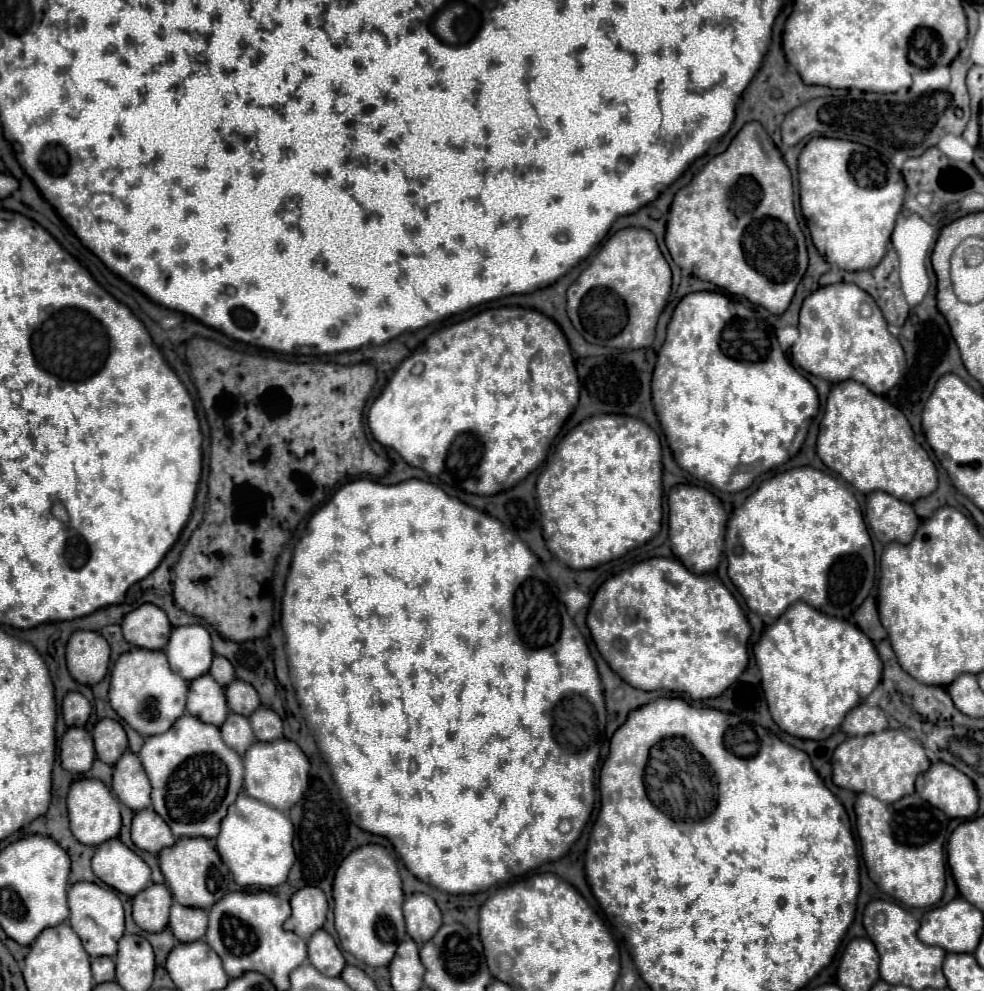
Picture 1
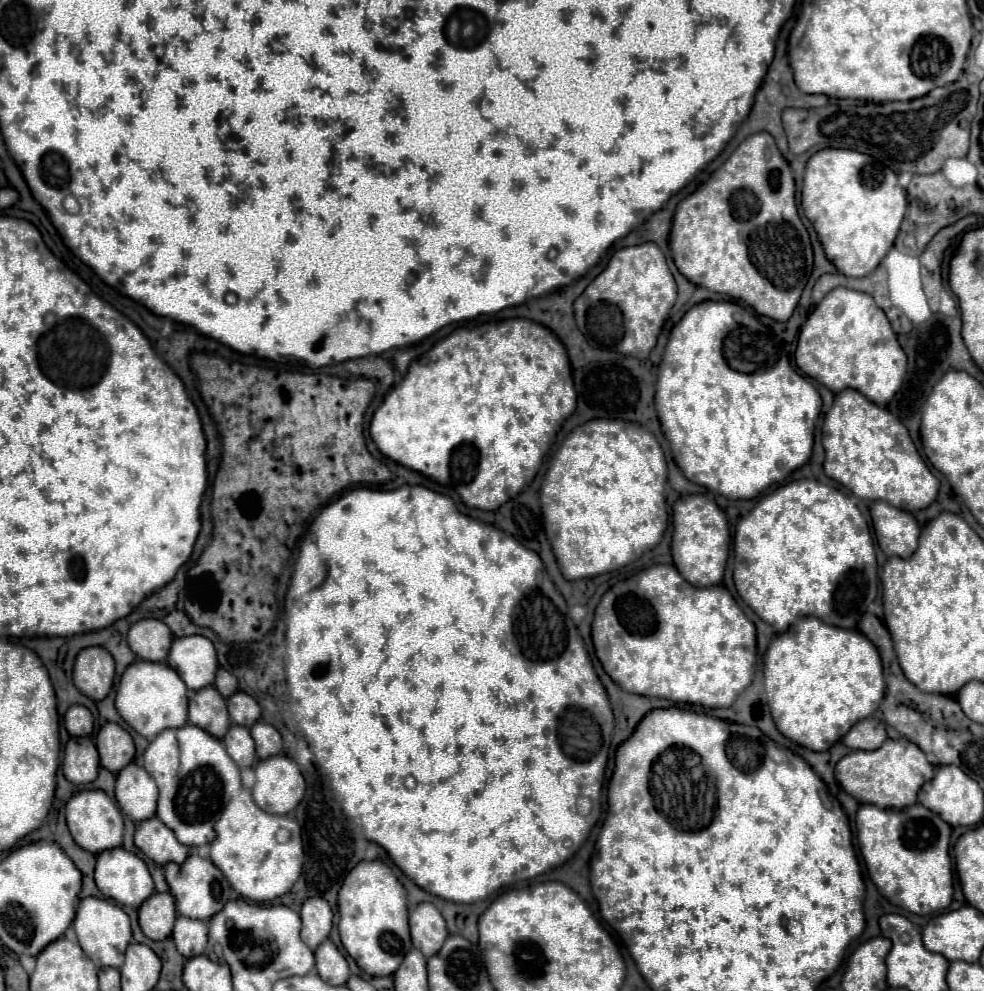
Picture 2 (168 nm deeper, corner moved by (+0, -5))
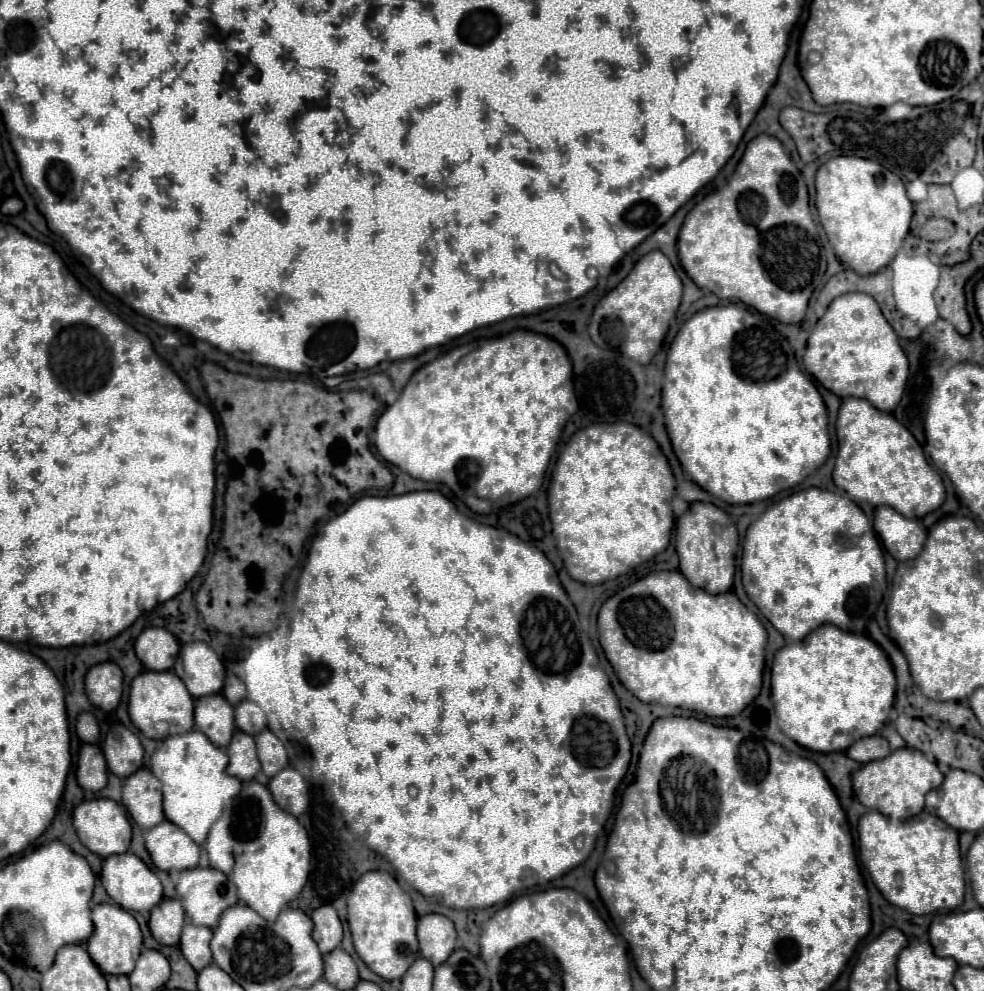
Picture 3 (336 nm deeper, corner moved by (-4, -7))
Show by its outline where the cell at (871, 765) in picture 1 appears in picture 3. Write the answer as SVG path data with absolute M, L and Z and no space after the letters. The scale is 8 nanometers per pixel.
M903 747L887 755L885 759L875 759L851 773L855 797L869 809L881 811L883 815L907 819L917 815L925 805L925 793L943 783L943 773L937 763L929 761L919 749Z

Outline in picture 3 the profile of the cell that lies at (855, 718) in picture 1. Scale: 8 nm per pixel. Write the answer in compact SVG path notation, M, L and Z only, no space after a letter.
M875 733L871 737L857 739L849 749L847 755L859 763L869 763L873 759L883 759L891 753L887 739L881 733Z

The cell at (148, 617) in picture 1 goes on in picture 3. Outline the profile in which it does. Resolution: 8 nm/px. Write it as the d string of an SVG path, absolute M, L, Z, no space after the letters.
M149 627L135 639L135 653L151 671L167 671L179 653L179 641L161 627Z

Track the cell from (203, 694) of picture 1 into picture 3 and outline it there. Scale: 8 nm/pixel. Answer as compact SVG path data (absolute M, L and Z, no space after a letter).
M207 695L195 701L195 727L217 747L227 747L233 737L233 705L221 695Z

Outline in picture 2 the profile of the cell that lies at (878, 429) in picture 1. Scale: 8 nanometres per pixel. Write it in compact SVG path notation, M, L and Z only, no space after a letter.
M845 389L835 395L835 403L829 409L823 423L823 447L825 447L825 463L823 463L825 475L843 485L851 495L859 499L885 501L907 513L927 509L937 499L939 481L929 471L925 461L919 457L905 425L887 409L873 405L863 393L857 393L855 389Z

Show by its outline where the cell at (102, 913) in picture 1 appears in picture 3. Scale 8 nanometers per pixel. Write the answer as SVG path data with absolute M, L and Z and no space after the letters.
M101 903L91 909L93 919L93 935L87 939L87 953L97 963L97 967L107 975L129 975L135 967L135 961L141 953L143 935L139 929L139 923L119 905Z

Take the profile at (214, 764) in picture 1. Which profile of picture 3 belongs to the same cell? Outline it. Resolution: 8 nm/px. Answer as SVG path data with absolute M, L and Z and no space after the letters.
M193 729L183 735L171 735L151 757L151 771L163 783L163 813L177 823L195 843L203 845L211 825L221 817L223 805L241 791L241 781L225 771L229 757L201 731Z

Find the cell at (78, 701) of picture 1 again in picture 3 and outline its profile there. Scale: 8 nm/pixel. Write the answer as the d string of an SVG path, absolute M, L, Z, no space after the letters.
M79 713L77 723L75 723L77 737L83 743L97 743L99 741L99 725L93 713Z

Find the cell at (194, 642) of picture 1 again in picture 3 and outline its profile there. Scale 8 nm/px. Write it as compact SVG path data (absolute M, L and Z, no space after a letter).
M193 641L181 647L177 659L179 677L193 697L219 693L223 687L226 669L222 659L201 641Z

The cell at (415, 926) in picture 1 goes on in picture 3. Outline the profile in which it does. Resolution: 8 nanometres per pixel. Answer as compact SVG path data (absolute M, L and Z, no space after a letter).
M429 913L419 917L417 921L417 939L421 955L437 967L445 963L445 959L455 949L457 933L453 923L445 915Z

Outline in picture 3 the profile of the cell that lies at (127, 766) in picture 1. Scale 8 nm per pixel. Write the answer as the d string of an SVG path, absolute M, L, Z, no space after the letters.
M147 769L135 771L123 781L122 804L141 829L151 829L161 823L161 781Z

